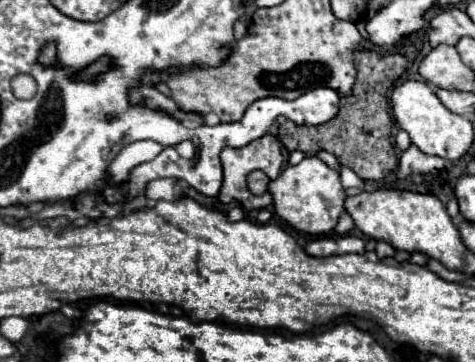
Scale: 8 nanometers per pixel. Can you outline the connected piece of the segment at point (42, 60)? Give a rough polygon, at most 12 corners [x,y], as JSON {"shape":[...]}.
{"shape":[[46,43],[38,55],[44,67],[58,67],[56,43]]}

